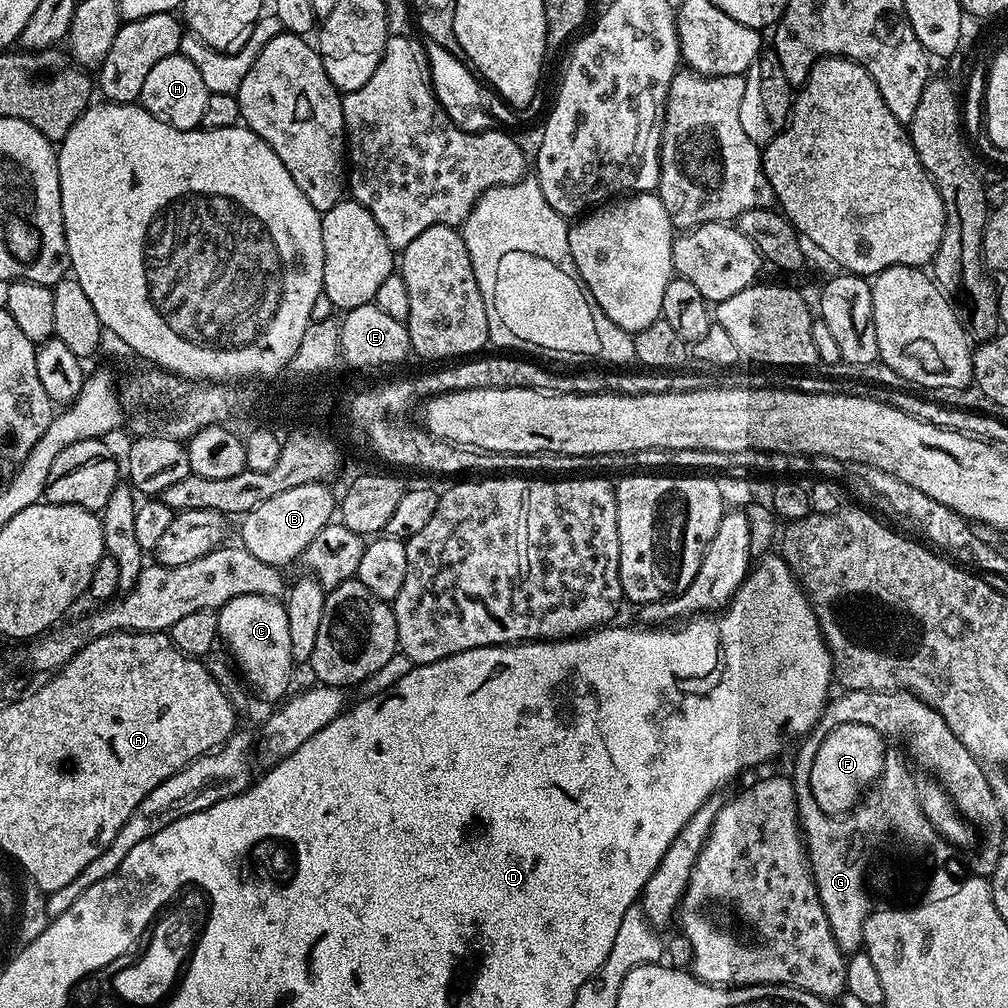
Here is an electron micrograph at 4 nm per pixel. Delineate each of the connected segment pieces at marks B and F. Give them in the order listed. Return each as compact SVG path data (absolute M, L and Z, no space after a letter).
M324 482L303 484L290 490L282 490L282 494L274 494L274 498L266 498L266 502L245 512L239 521L239 543L246 550L250 550L254 558L262 558L262 562L267 564L285 566L291 560L297 561L303 557L306 546L310 546L314 534L325 528L337 511L337 497L332 497L328 487Z
M856 722L840 724L822 738L822 746L814 754L814 766L810 766L806 771L810 774L810 782L807 784L807 791L814 794L814 802L828 816L837 818L843 817L843 812L851 813L852 807L861 803L862 797L879 781L880 773L884 770L884 754L886 751L885 737L873 726L865 726Z

